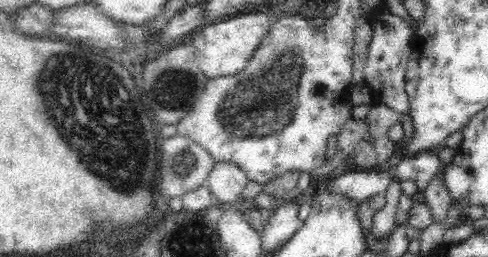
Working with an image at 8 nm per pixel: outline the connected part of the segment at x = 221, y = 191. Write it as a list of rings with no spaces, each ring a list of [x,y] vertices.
[[[215,162],[206,185],[212,192],[214,202],[233,205],[239,201],[247,182],[246,173],[236,164]]]

